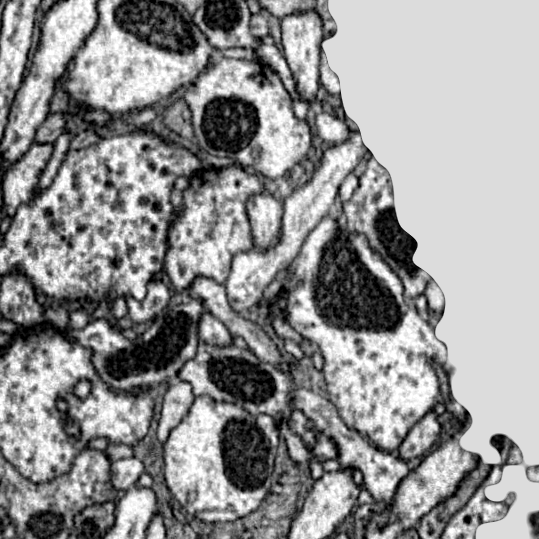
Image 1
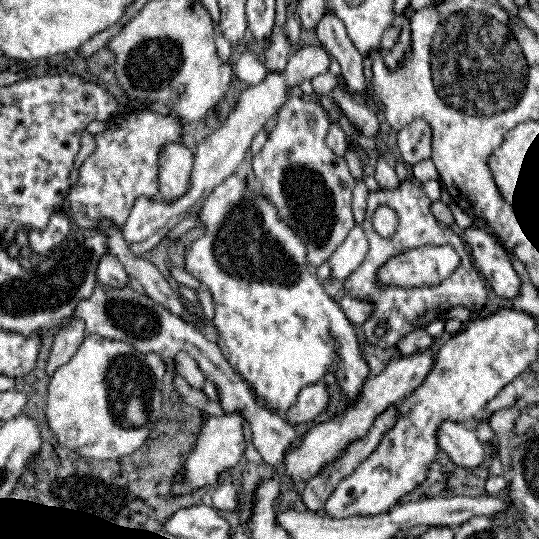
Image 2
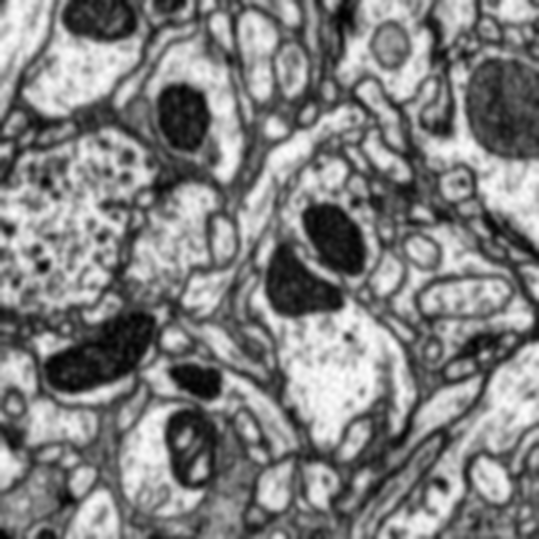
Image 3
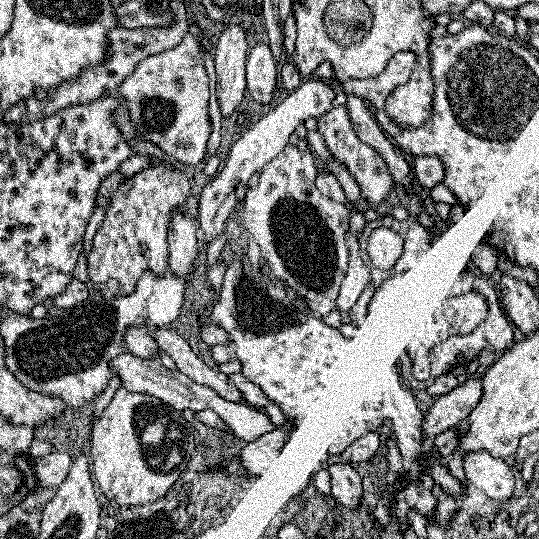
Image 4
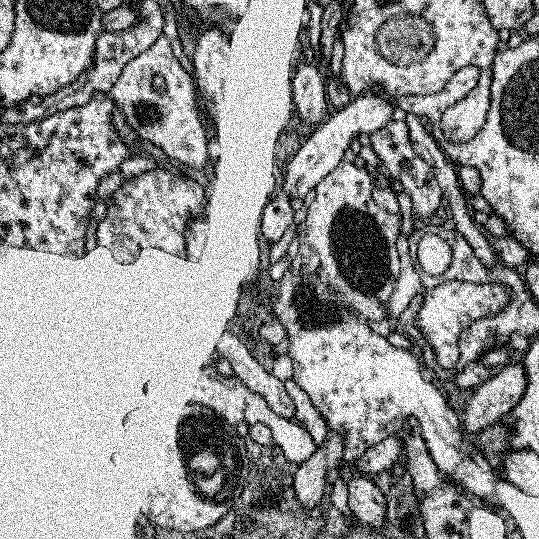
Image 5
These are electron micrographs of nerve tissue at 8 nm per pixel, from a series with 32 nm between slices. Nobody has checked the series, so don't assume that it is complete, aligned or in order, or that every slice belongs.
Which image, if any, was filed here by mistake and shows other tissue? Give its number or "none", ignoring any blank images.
none

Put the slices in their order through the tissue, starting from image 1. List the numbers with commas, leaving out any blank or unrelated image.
1, 2, 3, 4, 5

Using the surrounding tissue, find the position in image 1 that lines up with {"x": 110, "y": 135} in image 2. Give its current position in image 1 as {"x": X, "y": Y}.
{"x": 199, "y": 194}

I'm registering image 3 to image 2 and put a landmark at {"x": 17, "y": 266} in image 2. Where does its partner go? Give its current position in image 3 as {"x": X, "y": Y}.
{"x": 69, "y": 341}

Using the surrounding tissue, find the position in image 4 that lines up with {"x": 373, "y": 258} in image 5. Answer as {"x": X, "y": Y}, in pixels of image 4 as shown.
{"x": 318, "y": 253}

